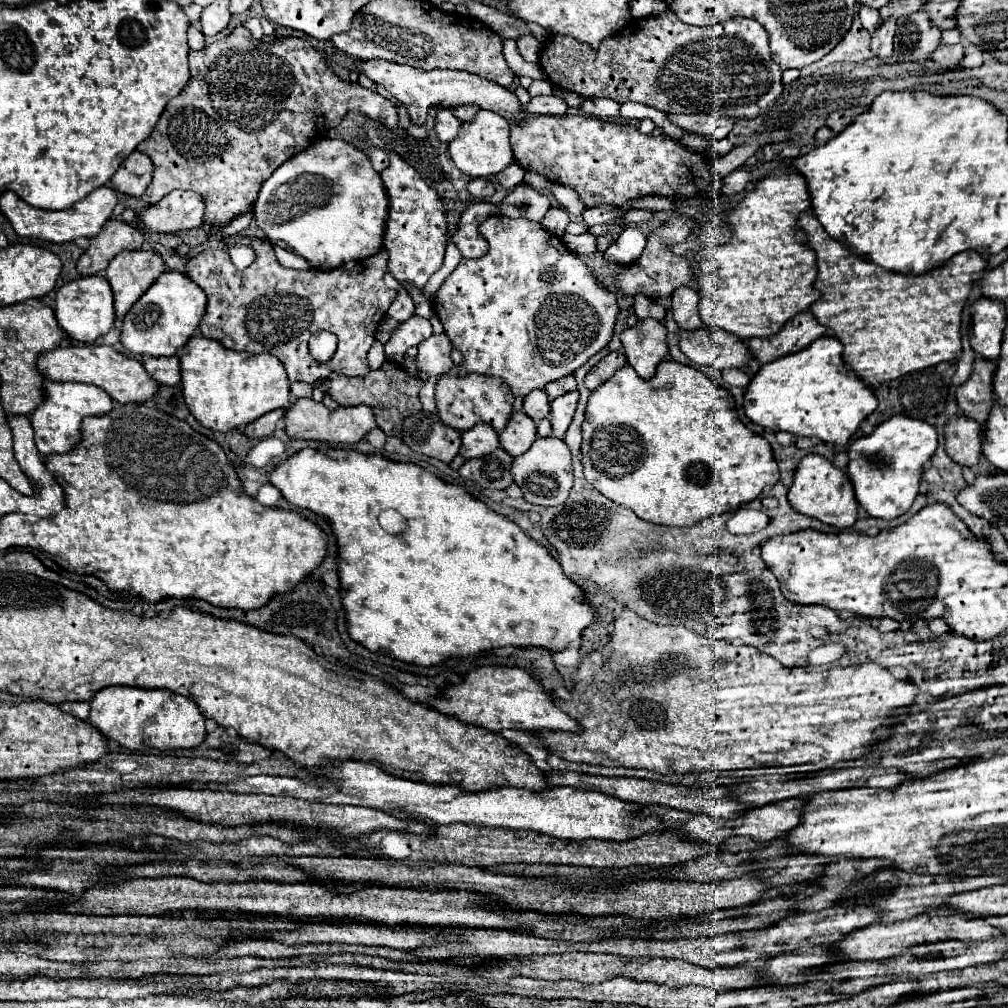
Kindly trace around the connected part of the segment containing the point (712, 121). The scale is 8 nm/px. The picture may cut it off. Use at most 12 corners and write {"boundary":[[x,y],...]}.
{"boundary":[[712,112],[670,114],[676,126],[710,142],[730,134],[738,118]]}

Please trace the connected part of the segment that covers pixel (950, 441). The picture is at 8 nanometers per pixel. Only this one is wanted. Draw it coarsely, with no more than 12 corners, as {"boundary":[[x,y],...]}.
{"boundary":[[966,416],[944,426],[948,456],[976,466],[982,426]]}

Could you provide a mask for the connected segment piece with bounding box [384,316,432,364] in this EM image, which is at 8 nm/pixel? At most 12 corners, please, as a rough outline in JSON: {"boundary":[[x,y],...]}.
{"boundary":[[422,316],[402,322],[384,346],[390,362],[402,364],[406,350],[432,336]]}

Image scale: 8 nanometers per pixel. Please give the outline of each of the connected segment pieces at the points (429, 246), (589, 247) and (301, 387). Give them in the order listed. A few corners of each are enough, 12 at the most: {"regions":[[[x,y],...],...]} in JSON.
{"regions":[[[392,150],[388,272],[422,290],[448,244],[442,200]],[[590,232],[580,236],[564,234],[564,244],[574,254],[596,250],[596,236]],[[306,382],[290,386],[294,398],[310,398],[312,386]]]}

